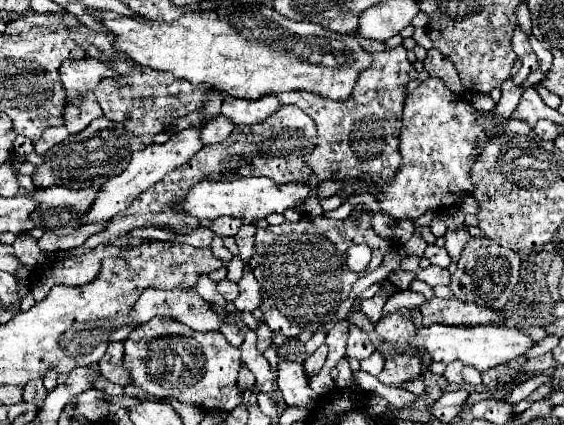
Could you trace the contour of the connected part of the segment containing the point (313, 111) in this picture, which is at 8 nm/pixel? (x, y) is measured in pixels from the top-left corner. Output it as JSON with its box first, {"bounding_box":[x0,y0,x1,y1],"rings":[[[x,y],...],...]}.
{"bounding_box":[276,45,418,199],"rings":[[[400,45],[396,49],[372,53],[372,67],[358,73],[358,81],[346,101],[332,101],[308,91],[276,93],[280,103],[300,107],[304,113],[310,113],[316,123],[318,145],[304,155],[304,161],[316,175],[318,183],[326,179],[342,183],[338,197],[348,199],[350,195],[378,193],[394,179],[400,167],[398,133],[404,107],[404,87],[416,77],[418,73],[408,61],[406,49]]]}

